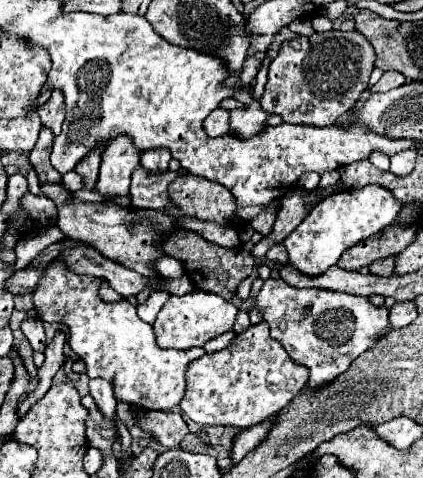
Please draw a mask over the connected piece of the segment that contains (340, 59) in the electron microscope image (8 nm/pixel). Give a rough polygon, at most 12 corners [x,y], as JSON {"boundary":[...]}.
{"boundary":[[359,31],[283,41],[261,97],[285,123],[335,125],[367,89]]}

